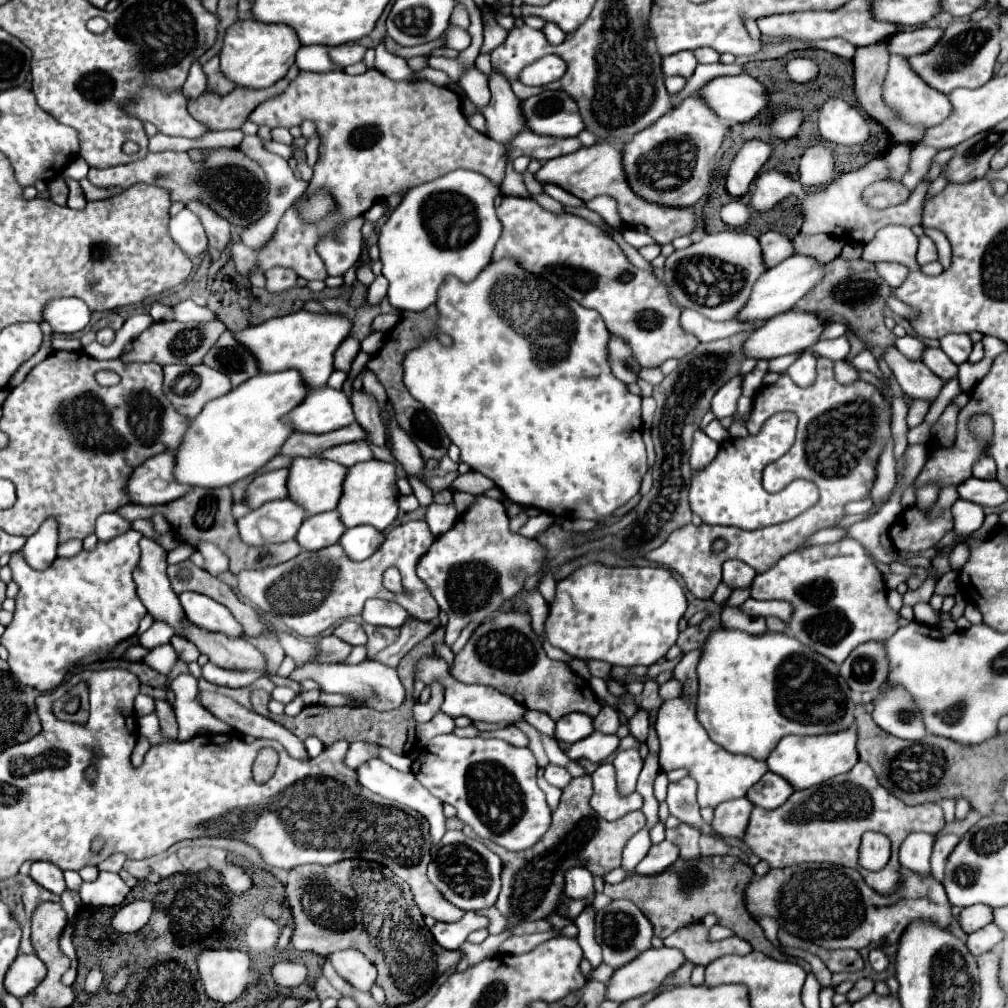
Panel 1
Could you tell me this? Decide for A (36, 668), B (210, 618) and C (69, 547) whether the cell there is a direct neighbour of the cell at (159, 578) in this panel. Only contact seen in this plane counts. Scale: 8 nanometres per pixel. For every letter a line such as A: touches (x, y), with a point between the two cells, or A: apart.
A: touches (133, 578)
B: touches (181, 606)
C: apart

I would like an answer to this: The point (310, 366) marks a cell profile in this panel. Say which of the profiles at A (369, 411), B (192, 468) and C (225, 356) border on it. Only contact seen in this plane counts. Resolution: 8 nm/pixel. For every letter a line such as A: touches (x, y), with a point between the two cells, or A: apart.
A: apart
B: touches (288, 369)
C: touches (248, 349)

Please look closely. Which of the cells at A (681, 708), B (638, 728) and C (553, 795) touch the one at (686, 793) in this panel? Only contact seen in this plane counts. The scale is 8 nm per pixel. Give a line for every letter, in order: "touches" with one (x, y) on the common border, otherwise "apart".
A: touches (696, 790)
B: apart
C: apart

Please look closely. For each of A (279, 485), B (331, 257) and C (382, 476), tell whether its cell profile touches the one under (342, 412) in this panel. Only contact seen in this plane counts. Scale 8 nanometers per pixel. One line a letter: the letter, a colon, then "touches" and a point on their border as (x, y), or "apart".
A: apart
B: apart
C: apart

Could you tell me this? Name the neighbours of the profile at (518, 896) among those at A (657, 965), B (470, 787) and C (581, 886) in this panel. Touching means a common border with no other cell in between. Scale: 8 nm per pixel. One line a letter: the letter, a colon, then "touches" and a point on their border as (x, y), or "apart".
A: apart
B: touches (523, 850)
C: touches (574, 867)

